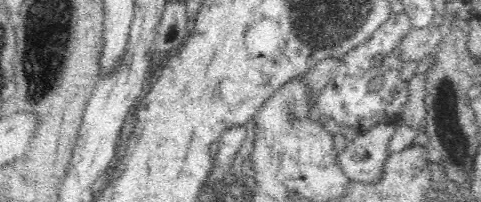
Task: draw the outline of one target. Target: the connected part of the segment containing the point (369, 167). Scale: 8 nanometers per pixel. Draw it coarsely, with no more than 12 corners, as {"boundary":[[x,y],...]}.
{"boundary":[[399,122],[357,133],[339,153],[351,181],[375,184]]}

